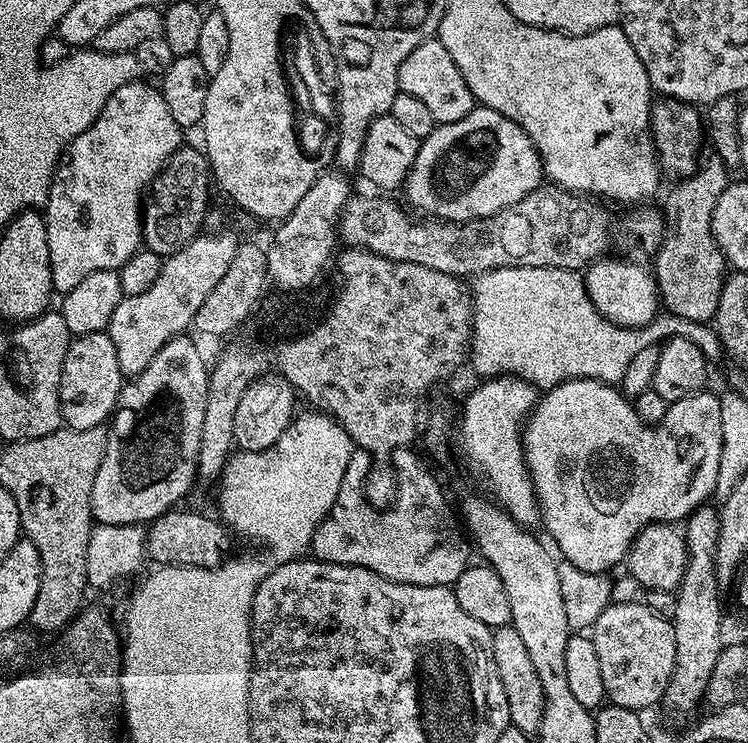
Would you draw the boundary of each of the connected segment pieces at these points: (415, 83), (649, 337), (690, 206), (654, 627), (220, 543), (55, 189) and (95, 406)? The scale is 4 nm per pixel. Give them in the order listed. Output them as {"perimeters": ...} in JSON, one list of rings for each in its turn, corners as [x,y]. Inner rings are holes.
{"perimeters":[[[[439,38],[422,42],[418,50],[410,50],[410,54],[406,54],[406,62],[398,66],[398,86],[401,92],[419,98],[430,109],[430,114],[434,114],[437,124],[458,122],[460,118],[466,118],[466,114],[470,114],[474,107],[466,78],[462,78],[458,66],[454,66],[454,58],[450,58]]],[[[505,267],[483,272],[471,282],[470,365],[480,378],[517,376],[519,380],[530,382],[537,390],[547,390],[567,380],[601,380],[604,384],[616,386],[623,381],[630,361],[641,350],[646,350],[648,344],[656,344],[655,332],[664,328],[660,318],[649,320],[643,326],[613,324],[588,297],[584,276],[570,268]]],[[[718,159],[706,160],[691,176],[677,179],[669,190],[662,203],[664,238],[654,253],[656,291],[663,307],[692,324],[709,323],[715,317],[726,279],[726,261],[712,233],[712,211],[730,182],[730,169]]],[[[612,602],[593,622],[590,637],[596,646],[609,703],[642,712],[663,699],[677,660],[677,642],[667,617],[658,615],[643,602]]],[[[164,512],[146,528],[146,556],[157,565],[189,564],[199,568],[216,568],[223,564],[232,548],[234,536],[219,519],[211,520],[200,512]]],[[[148,82],[127,84],[114,90],[110,102],[102,106],[90,127],[68,143],[63,159],[56,165],[42,215],[50,246],[52,287],[57,293],[74,290],[94,270],[119,270],[126,258],[142,247],[142,193],[163,170],[168,158],[182,147],[182,129],[174,122],[166,98],[162,98],[159,87],[152,85],[151,88],[144,83]]],[[[107,331],[77,336],[66,350],[60,379],[60,418],[74,430],[90,430],[104,424],[120,404],[122,377],[118,354]]]]}

